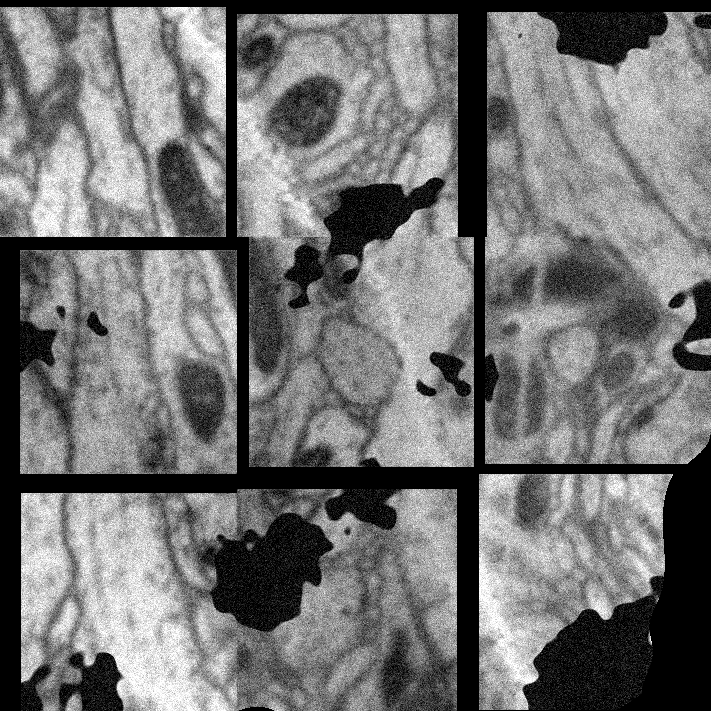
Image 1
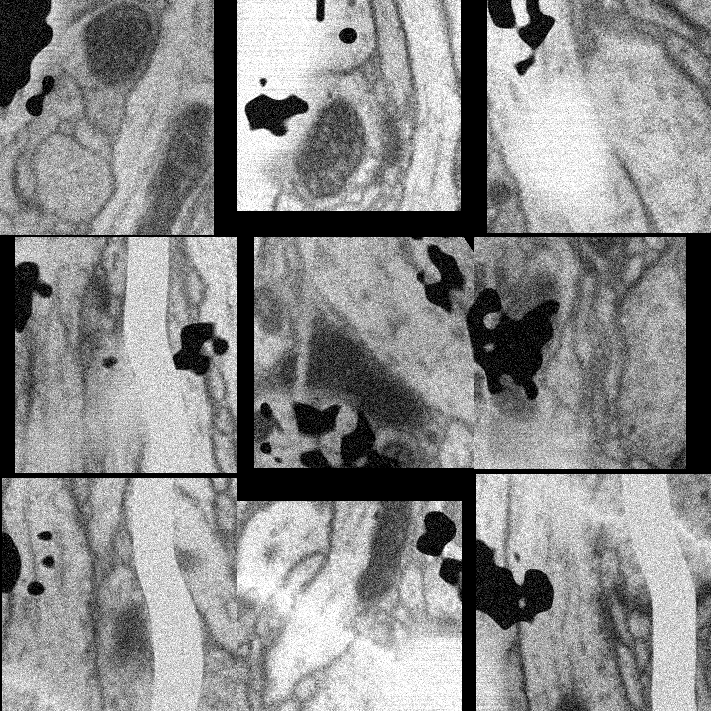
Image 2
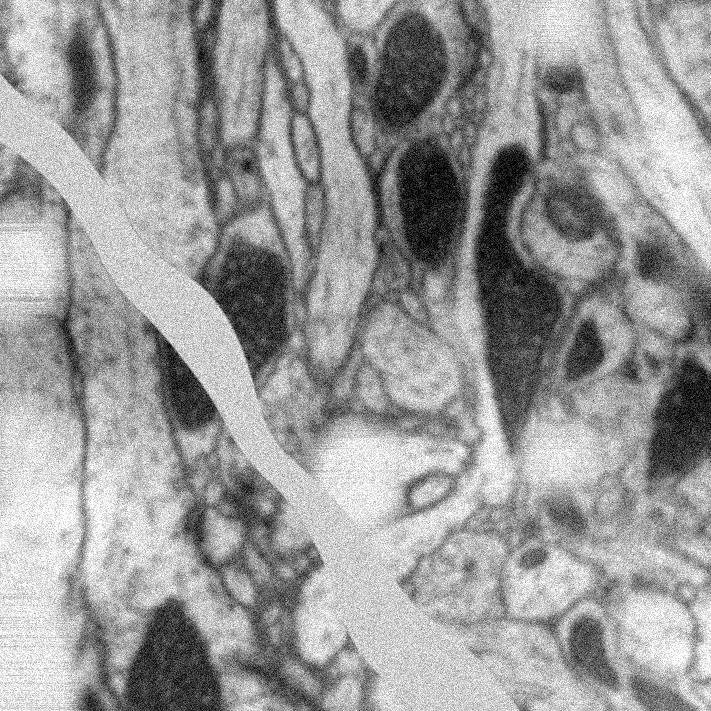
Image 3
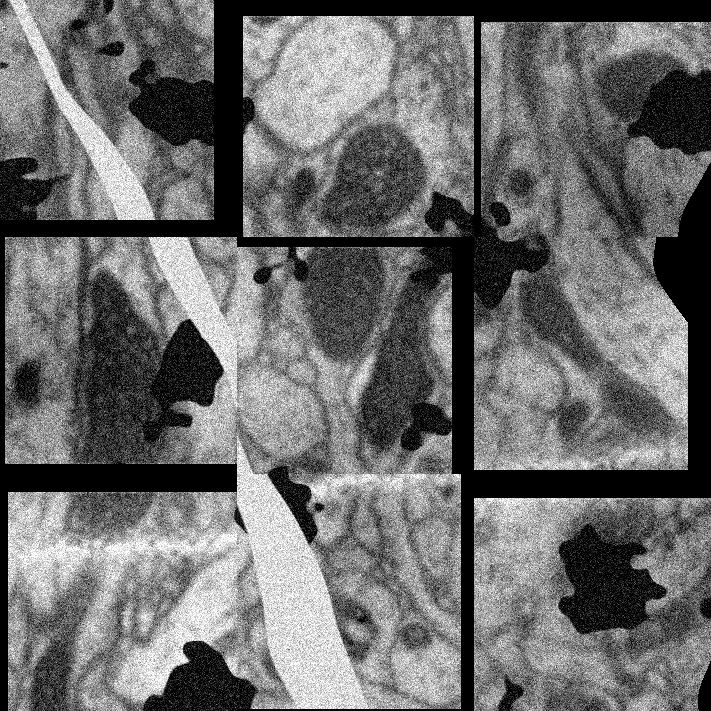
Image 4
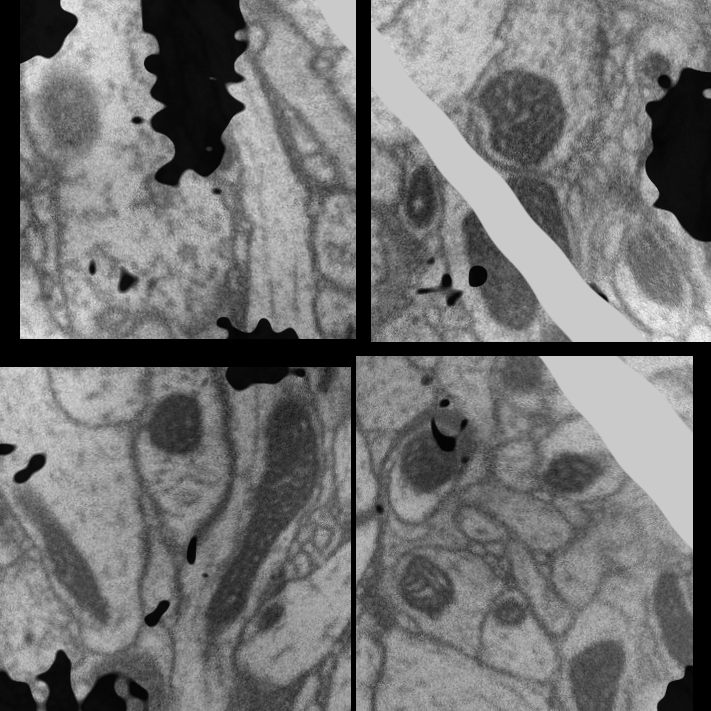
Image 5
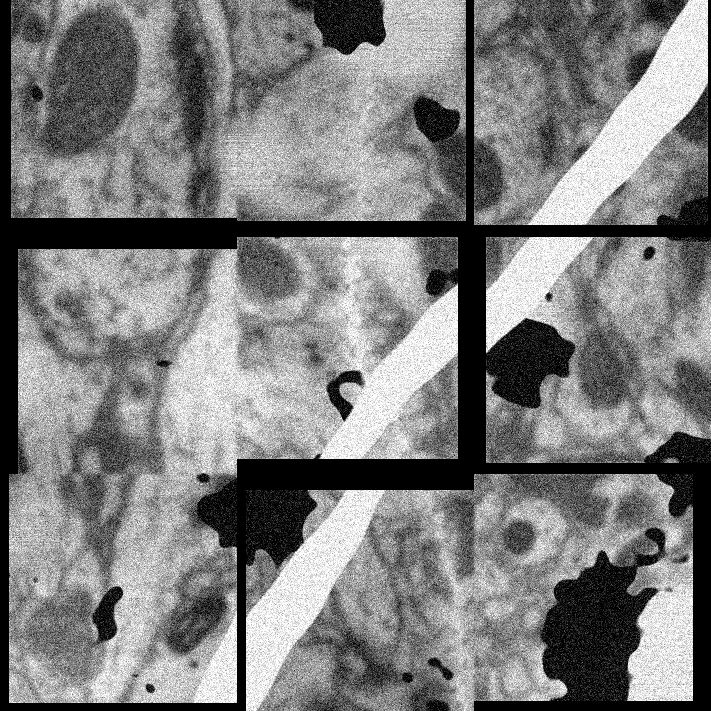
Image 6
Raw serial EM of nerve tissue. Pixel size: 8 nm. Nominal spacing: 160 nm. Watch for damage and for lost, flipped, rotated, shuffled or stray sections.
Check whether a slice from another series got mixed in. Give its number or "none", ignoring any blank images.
none

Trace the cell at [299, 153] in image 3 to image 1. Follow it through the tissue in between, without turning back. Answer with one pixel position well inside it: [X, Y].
[213, 175]

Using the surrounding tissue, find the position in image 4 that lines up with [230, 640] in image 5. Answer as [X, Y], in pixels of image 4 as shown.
[70, 680]

